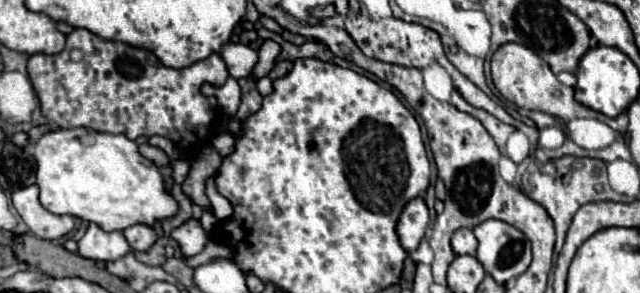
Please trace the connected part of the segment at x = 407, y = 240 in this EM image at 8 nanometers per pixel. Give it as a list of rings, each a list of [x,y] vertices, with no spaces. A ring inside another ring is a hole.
[[[418,196],[406,204],[396,228],[406,252],[412,252],[418,248],[420,240],[426,234],[426,228],[428,228],[428,208],[424,200]]]

